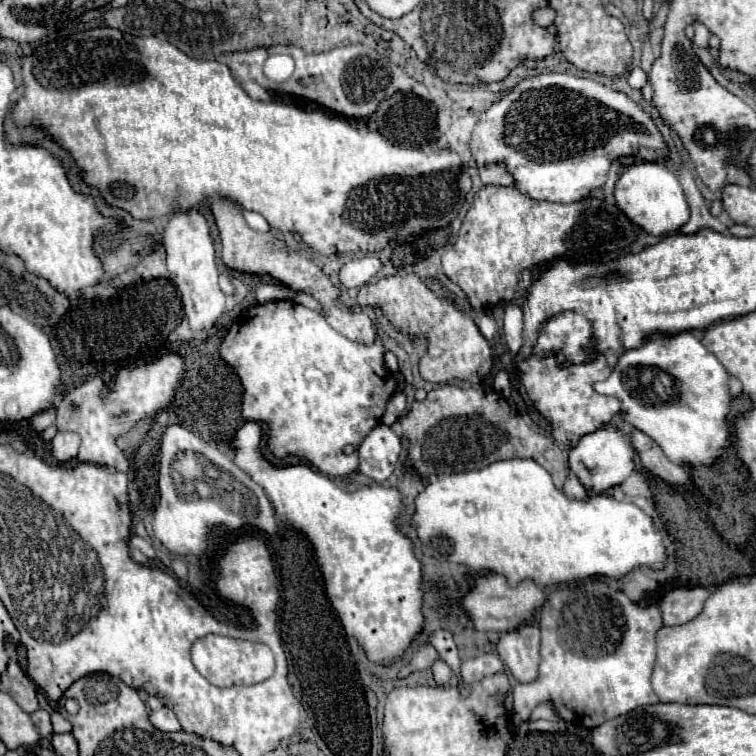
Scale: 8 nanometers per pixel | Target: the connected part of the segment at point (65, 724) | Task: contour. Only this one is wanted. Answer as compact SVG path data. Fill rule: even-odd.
M58 711L52 713L52 725L54 725L54 733L70 733L72 731L72 723L68 719L64 719Z

